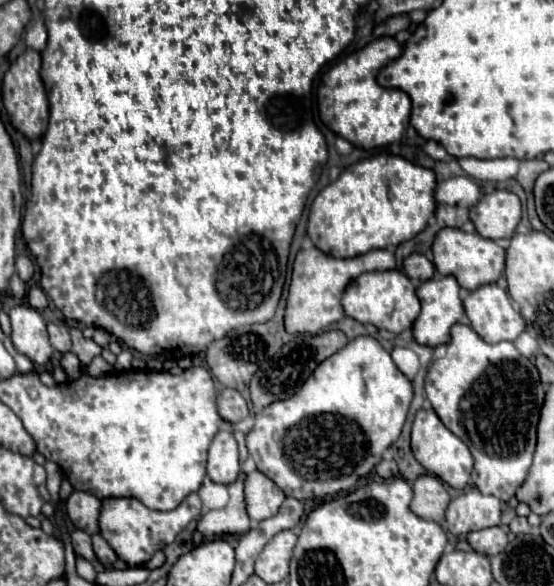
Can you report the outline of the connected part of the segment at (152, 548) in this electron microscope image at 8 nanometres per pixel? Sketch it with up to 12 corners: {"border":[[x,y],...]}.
{"border":[[198,493],[172,511],[104,499],[100,535],[130,567],[202,515]]}

